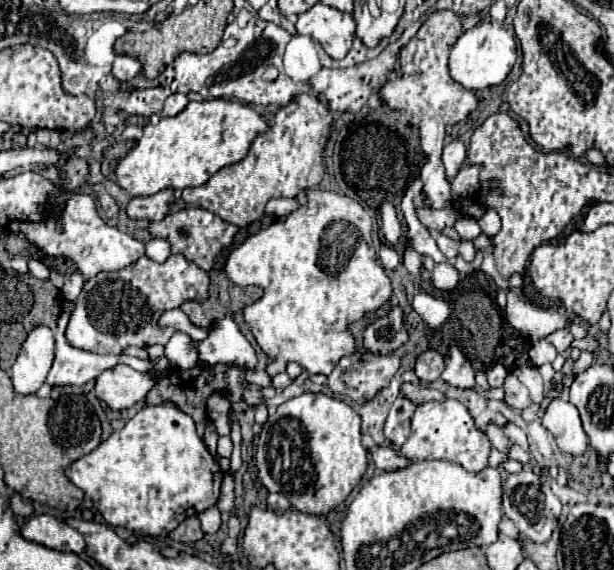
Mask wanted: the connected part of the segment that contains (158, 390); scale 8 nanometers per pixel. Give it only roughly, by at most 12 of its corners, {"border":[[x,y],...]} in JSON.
{"border":[[227,366],[171,368],[145,404],[173,400],[199,436],[209,422],[207,398],[227,390]]}

